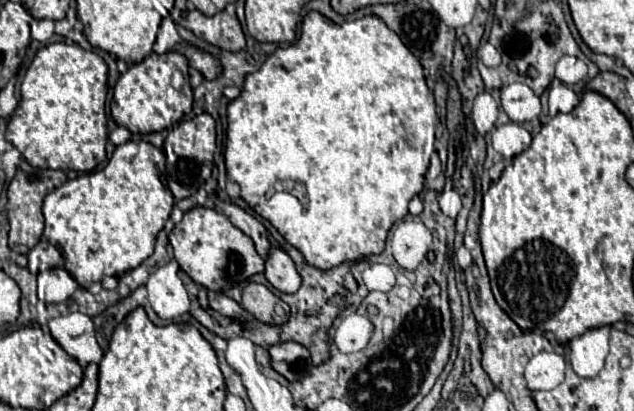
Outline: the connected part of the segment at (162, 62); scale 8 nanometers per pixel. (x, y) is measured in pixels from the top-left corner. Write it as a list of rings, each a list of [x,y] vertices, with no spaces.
[[[151,53],[141,63],[131,65],[115,85],[115,95],[111,103],[113,121],[129,129],[131,133],[141,133],[141,135],[173,127],[183,115],[191,111],[191,103],[193,103],[193,93],[187,81],[181,91],[177,91],[171,85],[173,73],[177,69],[187,79],[187,59],[181,53],[163,53],[163,55]]]

